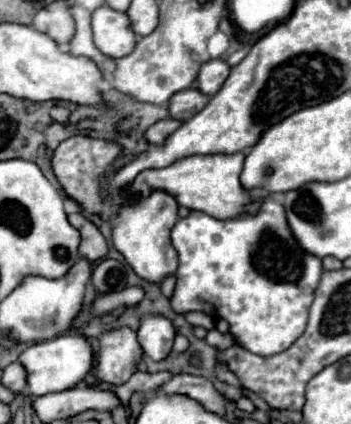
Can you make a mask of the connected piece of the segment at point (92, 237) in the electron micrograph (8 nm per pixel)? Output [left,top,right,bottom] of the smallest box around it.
[69,213,107,263]

